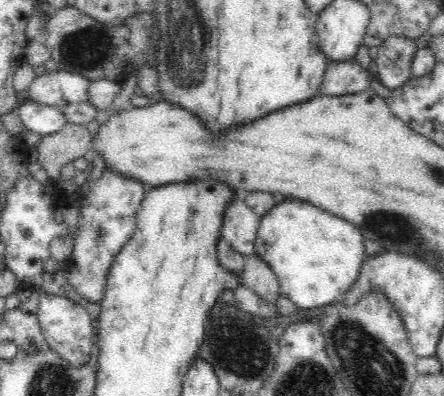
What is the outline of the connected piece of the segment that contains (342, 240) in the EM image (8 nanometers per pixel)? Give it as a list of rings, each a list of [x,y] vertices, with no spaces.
[[[300,199],[282,201],[260,217],[255,243],[255,255],[262,258],[274,272],[279,283],[279,292],[290,299],[298,309],[322,308],[334,303],[350,291],[359,278],[366,260],[365,240],[356,225],[330,214],[317,206]]]

